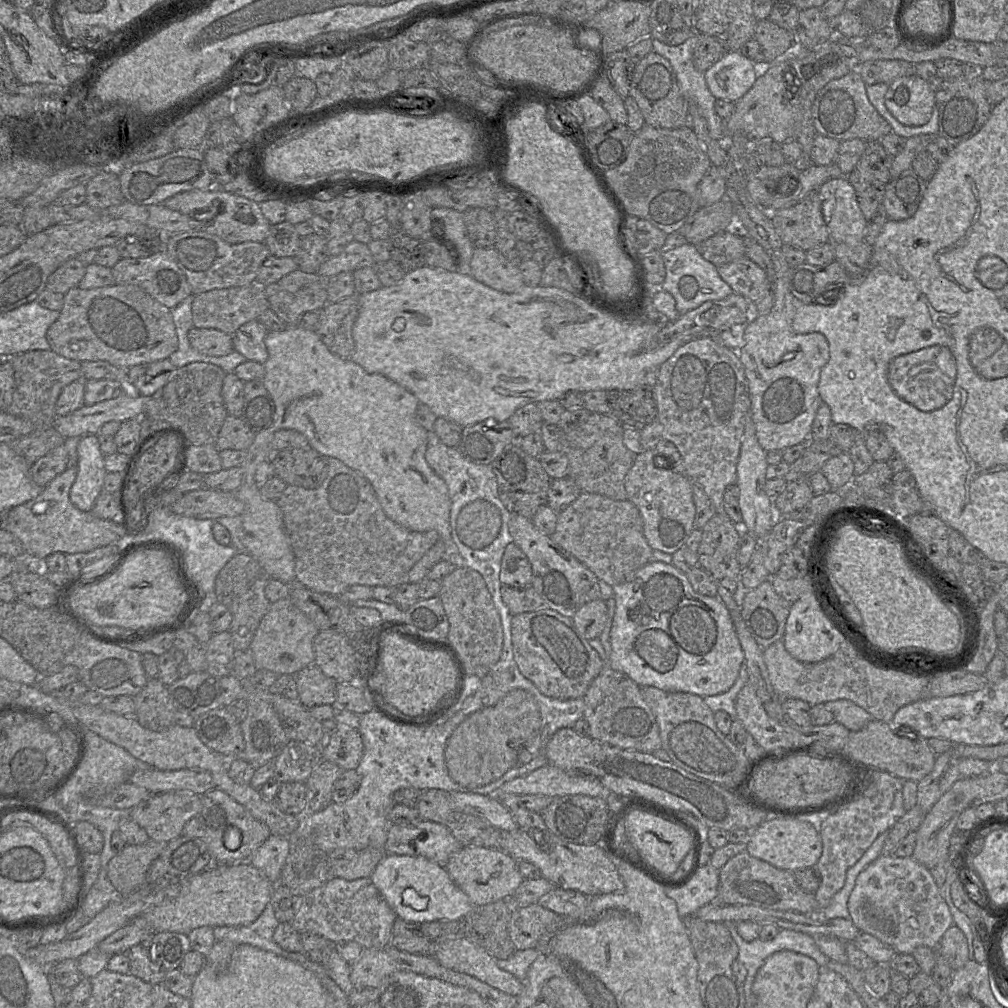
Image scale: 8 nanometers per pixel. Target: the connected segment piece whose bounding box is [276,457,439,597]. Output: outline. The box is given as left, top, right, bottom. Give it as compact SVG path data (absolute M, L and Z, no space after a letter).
M328 457L328 475L320 487L316 489L305 489L298 486L287 485L280 497L276 500L276 503L282 511L284 528L294 553L295 580L313 591L335 597L339 597L352 585L397 587L402 583L410 583L407 582L407 573L439 539L439 535L435 530L424 532L411 531L392 521L385 514L370 482L361 474L334 457Z

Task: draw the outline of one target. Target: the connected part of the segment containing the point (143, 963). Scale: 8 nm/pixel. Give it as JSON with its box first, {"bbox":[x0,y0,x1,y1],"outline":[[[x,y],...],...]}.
{"bbox":[127,943,167,985],"outline":[[[139,943],[127,951],[129,973],[151,985],[162,984],[167,970],[150,958],[147,943]]]}

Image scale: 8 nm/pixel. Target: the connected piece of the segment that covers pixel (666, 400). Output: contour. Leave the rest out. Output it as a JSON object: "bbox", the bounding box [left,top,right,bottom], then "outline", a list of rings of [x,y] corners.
{"bbox":[652,337,751,511],"outline":[[[710,337],[689,341],[659,366],[652,391],[657,404],[657,420],[663,425],[662,438],[677,447],[686,476],[701,486],[717,511],[722,511],[724,491],[737,480],[745,418],[751,408],[747,379],[737,351]]]}

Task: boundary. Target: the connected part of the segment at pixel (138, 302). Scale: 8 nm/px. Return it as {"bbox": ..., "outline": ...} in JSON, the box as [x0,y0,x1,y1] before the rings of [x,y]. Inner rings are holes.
{"bbox":[48,285,178,368],"outline":[[[119,285],[81,289],[72,288],[64,295],[58,319],[48,328],[50,350],[77,362],[105,361],[113,366],[131,368],[168,359],[178,349],[178,338],[171,309],[165,307],[136,285]]]}

